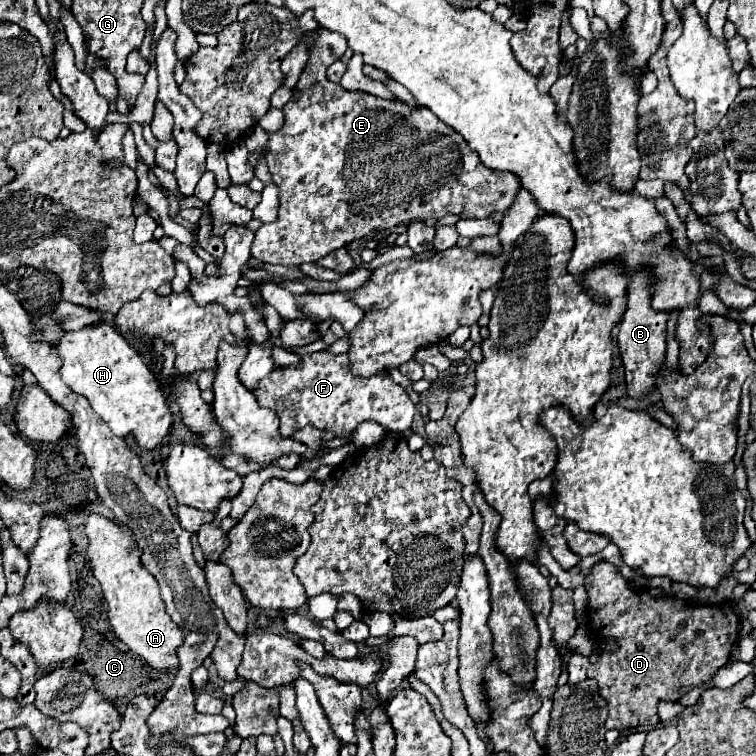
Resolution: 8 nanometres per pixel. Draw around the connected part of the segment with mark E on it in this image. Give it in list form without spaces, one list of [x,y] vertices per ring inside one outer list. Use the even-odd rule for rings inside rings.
[[[319,29],[303,37],[303,41],[311,45],[311,57],[291,101],[283,107],[283,129],[269,135],[269,143],[261,155],[267,159],[273,183],[281,189],[281,207],[277,221],[261,225],[255,233],[251,255],[257,261],[289,267],[309,261],[315,263],[351,241],[363,239],[373,231],[393,229],[399,223],[409,223],[413,219],[429,221],[449,213],[461,215],[463,219],[483,219],[495,211],[505,213],[513,205],[521,189],[519,179],[505,171],[487,169],[467,141],[449,125],[441,123],[429,109],[413,109],[403,101],[387,101],[369,93],[345,91],[339,83],[331,83],[325,73],[347,49],[347,39],[343,39],[343,35]]]

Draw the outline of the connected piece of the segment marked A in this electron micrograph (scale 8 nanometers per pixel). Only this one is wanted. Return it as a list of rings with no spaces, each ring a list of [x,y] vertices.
[[[89,513],[85,531],[89,537],[87,555],[93,565],[93,575],[101,583],[105,601],[109,603],[109,623],[113,633],[131,651],[141,655],[153,669],[165,673],[179,669],[177,649],[183,645],[183,631],[167,615],[159,595],[159,585],[155,583],[155,577],[143,567],[141,551],[135,539],[125,535],[119,525],[97,513]]]

